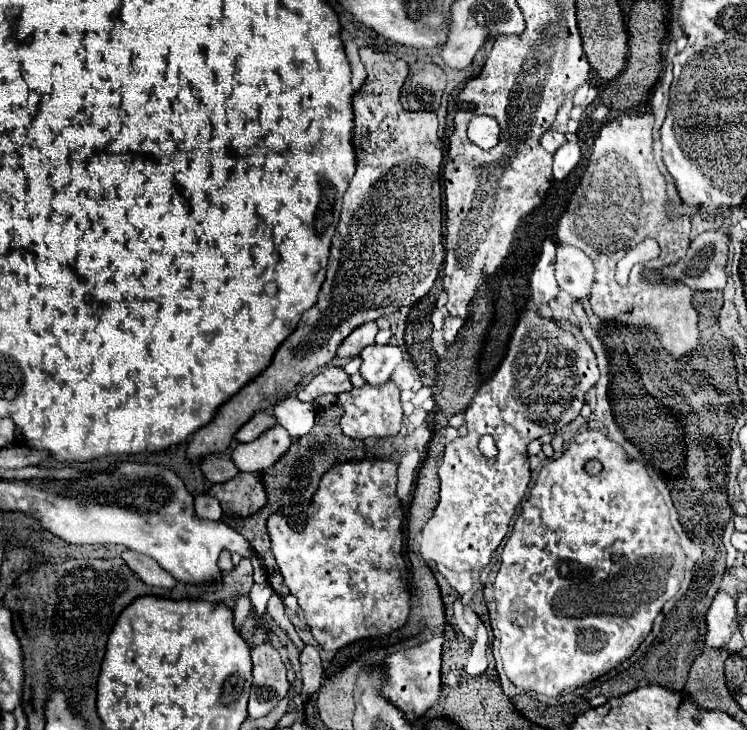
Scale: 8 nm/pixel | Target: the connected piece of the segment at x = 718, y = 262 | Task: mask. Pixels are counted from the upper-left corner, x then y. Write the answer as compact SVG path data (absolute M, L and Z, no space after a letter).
M703 232L691 242L685 258L669 264L665 268L659 268L655 272L645 268L643 278L651 280L651 282L667 282L667 286L671 286L671 284L687 284L693 292L695 290L723 290L725 284L727 284L727 272L725 272L727 242L729 242L727 234Z

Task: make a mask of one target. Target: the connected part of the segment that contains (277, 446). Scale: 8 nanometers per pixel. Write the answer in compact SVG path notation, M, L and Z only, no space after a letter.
M277 426L253 442L237 444L233 450L233 462L241 472L261 472L273 466L289 450L291 444L293 440L285 428Z

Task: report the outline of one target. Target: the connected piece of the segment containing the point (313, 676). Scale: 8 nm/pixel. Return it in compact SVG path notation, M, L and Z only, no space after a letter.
M305 646L299 656L299 664L301 664L301 698L305 702L307 692L319 692L321 688L323 668L319 660L319 650L315 646Z

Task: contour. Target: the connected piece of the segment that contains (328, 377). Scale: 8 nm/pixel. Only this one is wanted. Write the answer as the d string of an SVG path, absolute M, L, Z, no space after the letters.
M329 366L321 370L301 392L297 392L297 398L303 402L313 402L317 396L333 394L339 396L341 392L351 390L353 384L349 380L349 374L341 366Z

